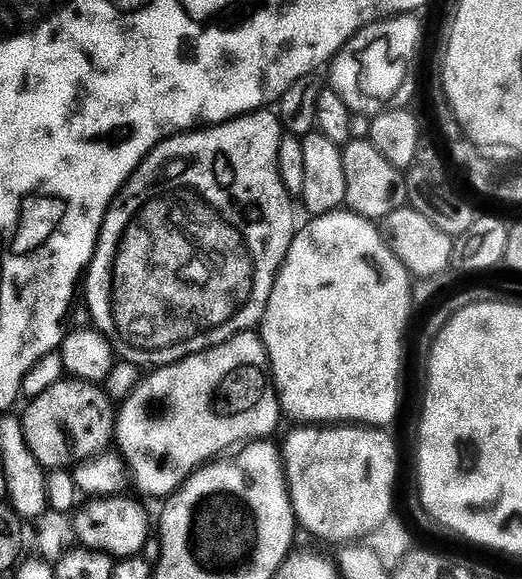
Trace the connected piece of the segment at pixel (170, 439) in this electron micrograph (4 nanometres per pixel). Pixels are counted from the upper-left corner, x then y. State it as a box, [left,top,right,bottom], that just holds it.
[116,330,283,501]

